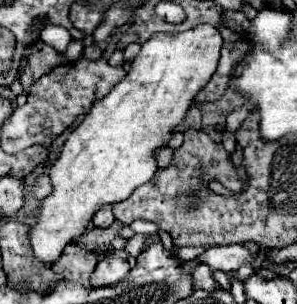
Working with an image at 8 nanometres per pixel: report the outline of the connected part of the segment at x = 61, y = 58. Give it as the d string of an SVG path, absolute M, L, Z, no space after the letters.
M37 40L33 44L33 52L31 52L29 60L23 64L23 72L21 72L21 84L23 84L25 92L29 92L29 86L37 78L41 78L43 74L47 74L49 70L53 70L61 62L67 62L65 54L61 54L55 48L51 48L49 44Z

